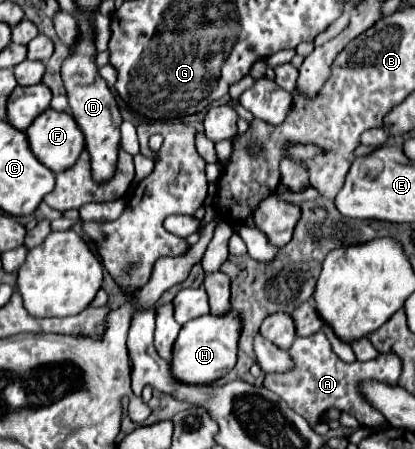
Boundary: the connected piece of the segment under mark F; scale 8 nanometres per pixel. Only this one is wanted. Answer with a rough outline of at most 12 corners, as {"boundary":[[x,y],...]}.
{"boundary":[[45,109],[25,131],[53,173],[71,169],[85,137],[65,111]]}

